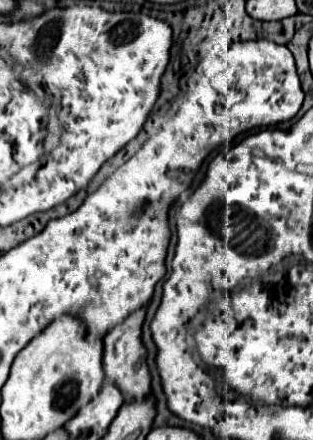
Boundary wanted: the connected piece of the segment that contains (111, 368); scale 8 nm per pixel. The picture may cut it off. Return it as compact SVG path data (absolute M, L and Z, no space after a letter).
M149 302L143 304L139 310L135 310L133 314L129 314L125 320L121 320L121 324L117 324L105 336L105 354L103 354L105 376L109 380L113 380L127 398L135 398L135 400L141 398L141 396L147 396L149 388L151 388L151 374L149 374L149 368L143 360L145 344L141 340L141 326L143 326L147 308L149 308Z

